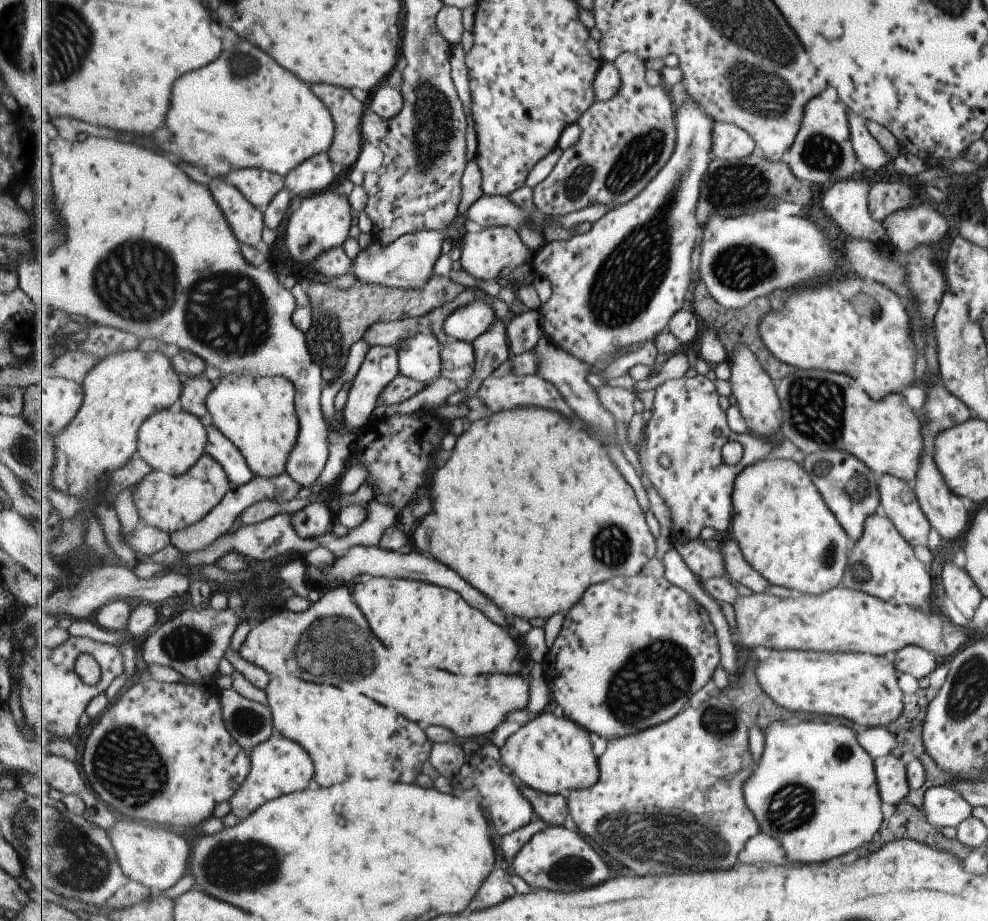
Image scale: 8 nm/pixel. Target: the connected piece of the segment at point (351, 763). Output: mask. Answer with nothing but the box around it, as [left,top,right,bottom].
[265,677,434,786]

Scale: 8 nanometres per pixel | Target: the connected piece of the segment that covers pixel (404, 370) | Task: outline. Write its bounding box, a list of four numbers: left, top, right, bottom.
[398,331,442,384]

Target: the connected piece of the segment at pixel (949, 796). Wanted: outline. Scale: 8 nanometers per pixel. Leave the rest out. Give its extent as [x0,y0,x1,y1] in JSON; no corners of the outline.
[923,785,971,827]

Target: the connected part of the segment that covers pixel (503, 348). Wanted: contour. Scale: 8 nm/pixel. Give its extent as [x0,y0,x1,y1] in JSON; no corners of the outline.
[463,319,513,395]

